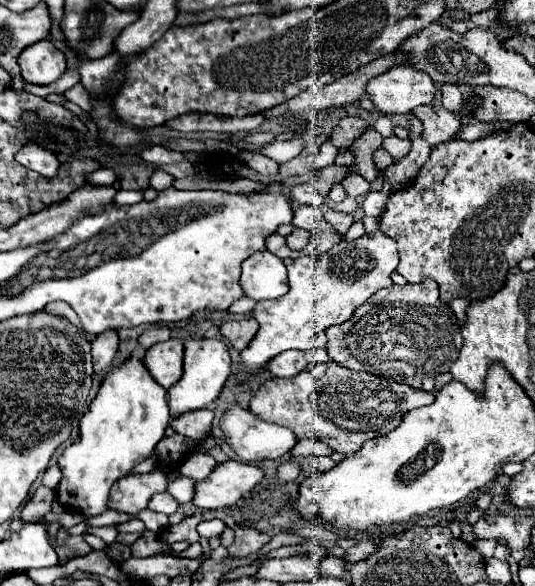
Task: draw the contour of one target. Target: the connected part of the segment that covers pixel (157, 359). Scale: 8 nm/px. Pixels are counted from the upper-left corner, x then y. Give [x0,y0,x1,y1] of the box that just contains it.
[143,338,183,390]

